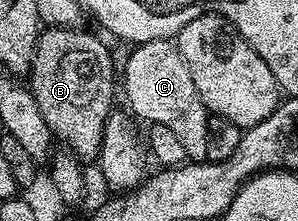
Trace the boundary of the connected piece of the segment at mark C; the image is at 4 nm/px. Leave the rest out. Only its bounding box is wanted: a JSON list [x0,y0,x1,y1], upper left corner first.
[121,39,209,162]

